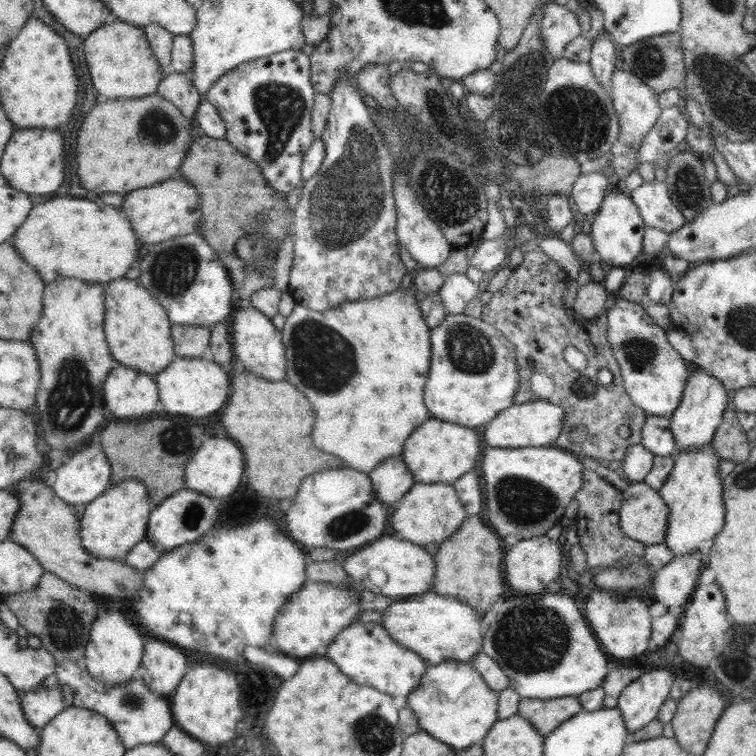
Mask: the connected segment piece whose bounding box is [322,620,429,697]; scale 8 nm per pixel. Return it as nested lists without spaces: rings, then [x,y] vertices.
[[[354,621],[341,630],[322,652],[356,684],[371,686],[384,694],[408,696],[419,685],[420,677],[428,662],[415,652],[397,643],[380,622]]]

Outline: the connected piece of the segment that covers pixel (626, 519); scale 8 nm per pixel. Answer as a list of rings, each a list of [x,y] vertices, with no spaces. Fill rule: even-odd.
[[[644,482],[632,483],[622,491],[624,501],[619,510],[620,529],[624,535],[644,544],[658,544],[666,540],[669,506],[660,497],[660,490],[650,489]]]

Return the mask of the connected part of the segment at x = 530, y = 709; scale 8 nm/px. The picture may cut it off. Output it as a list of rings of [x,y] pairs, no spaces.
[[[578,697],[526,698],[519,702],[517,714],[547,735],[582,709]]]

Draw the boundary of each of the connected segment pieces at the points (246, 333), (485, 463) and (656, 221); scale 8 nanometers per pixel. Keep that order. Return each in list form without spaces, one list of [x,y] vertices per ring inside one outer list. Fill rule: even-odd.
[[[246,303],[241,310],[233,313],[230,331],[231,349],[235,354],[235,360],[240,360],[246,370],[256,376],[264,376],[269,381],[286,380],[287,360],[284,343],[282,342],[281,332],[274,327],[271,319]]]
[[[487,446],[480,462],[484,519],[498,537],[510,538],[510,544],[540,537],[550,530],[550,526],[554,527],[582,488],[582,474],[586,472],[580,457],[559,447],[513,449]]]
[[[643,181],[628,193],[646,225],[672,233],[688,223],[668,196],[668,189],[664,182]]]

